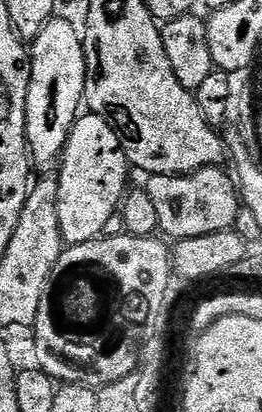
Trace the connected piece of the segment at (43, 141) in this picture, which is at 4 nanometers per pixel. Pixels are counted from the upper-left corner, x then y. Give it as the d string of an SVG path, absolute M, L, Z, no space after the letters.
M55 16L39 32L39 36L32 39L31 57L29 60L29 95L27 96L27 140L29 141L29 157L32 165L49 172L61 161L61 153L65 151L67 140L71 136L71 128L77 123L83 110L85 100L85 77L87 64L85 63L85 43L80 29L76 30L67 19Z

